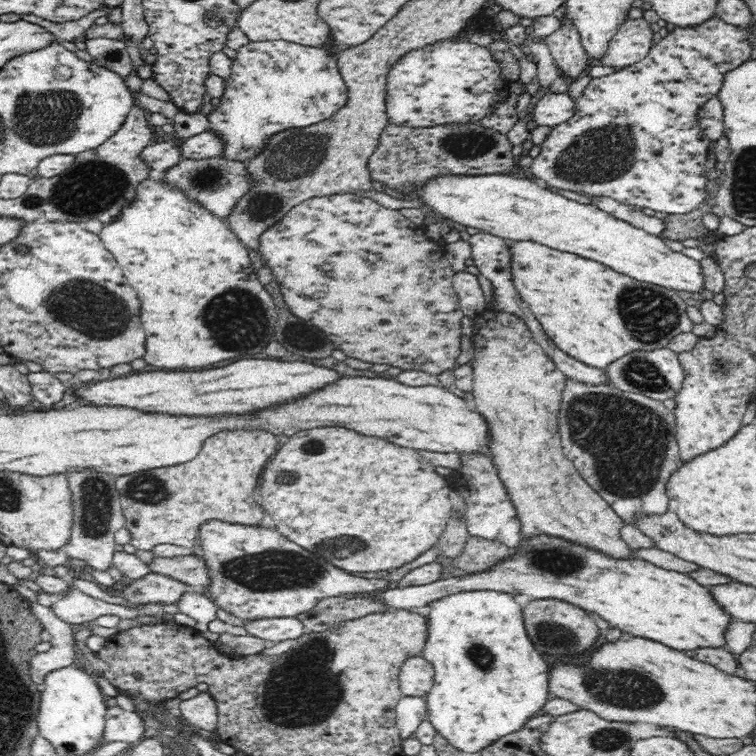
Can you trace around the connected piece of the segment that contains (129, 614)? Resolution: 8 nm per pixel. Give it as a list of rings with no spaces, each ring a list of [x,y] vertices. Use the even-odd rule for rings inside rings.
[[[68,579],[68,590],[64,597],[55,602],[51,611],[67,622],[68,624],[78,626],[90,620],[96,620],[98,616],[112,614],[126,620],[126,618],[136,618],[136,616],[159,616],[160,614],[179,613],[179,608],[175,604],[158,605],[157,603],[145,604],[141,609],[130,609],[126,606],[111,604],[101,599],[93,598],[80,591],[73,581]]]

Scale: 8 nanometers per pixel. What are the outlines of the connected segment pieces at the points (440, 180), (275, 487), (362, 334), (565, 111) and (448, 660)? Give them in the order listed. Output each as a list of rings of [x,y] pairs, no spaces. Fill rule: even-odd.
[[[493,174],[493,175],[446,175],[446,176],[434,176],[434,178],[430,178],[430,180],[426,180],[424,184],[420,184],[420,186],[412,186],[412,188],[402,188],[402,190],[398,190],[403,194],[402,199],[410,200],[410,201],[418,201],[421,203],[422,208],[425,211],[432,212],[434,214],[438,214],[438,216],[444,216],[444,218],[448,218],[448,220],[454,220],[454,222],[460,222],[460,224],[464,224],[464,226],[472,226],[472,228],[478,228],[479,231],[487,232],[488,234],[497,236],[498,238],[503,238],[508,242],[522,242],[522,241],[532,241],[535,243],[543,244],[548,248],[553,248],[557,251],[569,252],[570,254],[575,254],[581,256],[582,258],[587,258],[590,260],[594,260],[603,264],[604,266],[624,275],[632,278],[633,280],[643,282],[644,284],[660,286],[662,288],[666,288],[668,290],[672,290],[677,293],[684,294],[692,294],[692,295],[701,295],[702,290],[706,289],[705,282],[705,274],[703,272],[703,268],[701,267],[699,258],[693,258],[686,256],[683,252],[675,252],[670,248],[666,247],[666,244],[662,241],[662,237],[651,235],[649,232],[643,231],[641,228],[636,228],[623,220],[618,220],[614,218],[612,215],[608,214],[600,210],[596,205],[588,205],[582,204],[580,202],[576,202],[574,200],[570,200],[560,193],[551,191],[548,188],[541,188],[536,185],[533,181],[529,179],[521,179],[521,178],[512,178],[512,176],[504,176],[504,174]]]
[[[314,428],[314,430],[310,430],[310,432],[298,432],[298,434],[294,434],[292,438],[288,438],[288,442],[274,454],[274,458],[269,460],[268,464],[263,468],[264,472],[261,472],[262,483],[259,483],[261,496],[260,506],[264,508],[264,510],[268,512],[268,516],[274,520],[274,522],[270,520],[270,525],[278,530],[281,535],[284,534],[288,540],[296,542],[298,546],[302,546],[302,548],[306,548],[306,550],[316,550],[316,546],[320,544],[320,540],[325,540],[326,553],[324,553],[325,556],[324,554],[322,554],[322,556],[324,558],[335,558],[327,563],[332,564],[332,566],[338,568],[338,570],[344,570],[348,573],[395,571],[406,564],[412,563],[415,558],[418,558],[427,550],[430,550],[432,546],[437,545],[436,542],[438,542],[438,539],[442,536],[448,524],[448,518],[450,518],[452,514],[453,503],[450,501],[450,497],[453,492],[446,485],[446,478],[438,474],[438,472],[434,470],[434,467],[435,466],[432,466],[428,461],[424,460],[422,456],[418,458],[418,452],[416,452],[416,450],[398,448],[398,446],[386,442],[386,440],[380,440],[380,438],[362,436],[362,434],[356,434],[356,432],[346,430],[346,428]]]
[[[338,193],[331,194],[330,196],[314,197],[297,204],[282,216],[282,220],[278,220],[274,226],[270,226],[268,230],[262,232],[260,238],[258,238],[258,244],[260,246],[258,246],[258,250],[256,251],[262,256],[260,260],[274,274],[274,278],[276,278],[276,282],[280,286],[282,296],[284,296],[287,308],[290,308],[298,318],[310,320],[314,326],[318,326],[320,330],[324,330],[328,334],[328,338],[334,342],[334,346],[340,348],[340,350],[344,350],[350,358],[358,358],[358,360],[374,362],[374,364],[390,364],[394,368],[404,368],[404,370],[422,370],[422,372],[436,375],[444,372],[444,370],[450,370],[455,367],[454,362],[456,362],[456,358],[461,352],[461,347],[459,346],[461,340],[461,319],[465,315],[462,313],[457,295],[453,290],[455,273],[444,257],[444,245],[428,239],[425,233],[425,226],[410,222],[399,210],[385,208],[370,198],[360,197],[356,193]],[[318,316],[320,318],[326,316],[326,318],[322,322],[318,322],[316,320]]]
[[[547,92],[532,104],[532,118],[538,126],[555,127],[570,120],[576,112],[575,99],[566,92]]]
[[[479,590],[470,592],[459,592],[447,596],[446,598],[434,601],[430,608],[430,614],[427,616],[428,625],[428,638],[421,652],[421,656],[428,662],[432,663],[435,670],[434,684],[427,692],[426,697],[426,710],[427,718],[430,721],[436,734],[442,735],[450,746],[454,749],[466,753],[479,753],[487,746],[495,743],[499,738],[512,734],[512,732],[518,732],[520,729],[526,727],[526,721],[530,718],[542,713],[542,707],[549,698],[549,671],[548,665],[544,661],[544,656],[540,655],[530,641],[528,633],[526,633],[526,627],[524,626],[524,617],[522,616],[522,606],[514,600],[514,595],[505,592]]]

